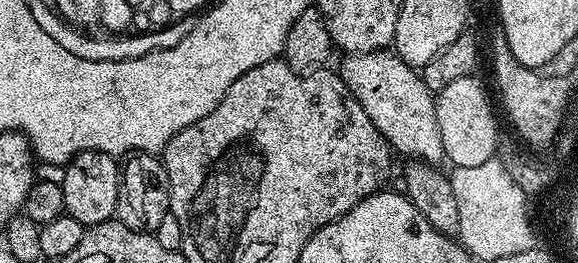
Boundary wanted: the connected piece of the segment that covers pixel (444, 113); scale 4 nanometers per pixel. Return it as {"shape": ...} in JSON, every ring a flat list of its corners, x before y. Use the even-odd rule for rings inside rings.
{"shape":[[459,77,447,89,436,92,437,108,435,117,439,117,439,137,443,137,445,159,452,162,454,168,481,165,494,158,497,153,497,119,493,116,493,107,489,104,489,95,480,78]]}

